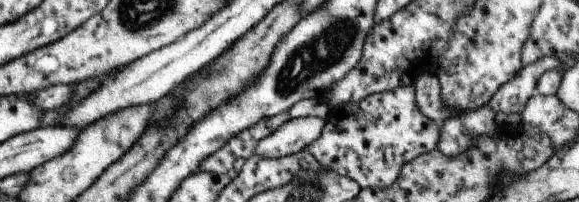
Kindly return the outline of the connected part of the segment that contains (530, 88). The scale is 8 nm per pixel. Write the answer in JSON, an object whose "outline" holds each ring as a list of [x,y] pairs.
{"outline":[[[542,56],[523,65],[518,73],[488,100],[485,105],[495,112],[519,112],[524,110],[527,99],[536,94],[537,79],[543,72],[562,69],[562,64],[554,56]]]}

